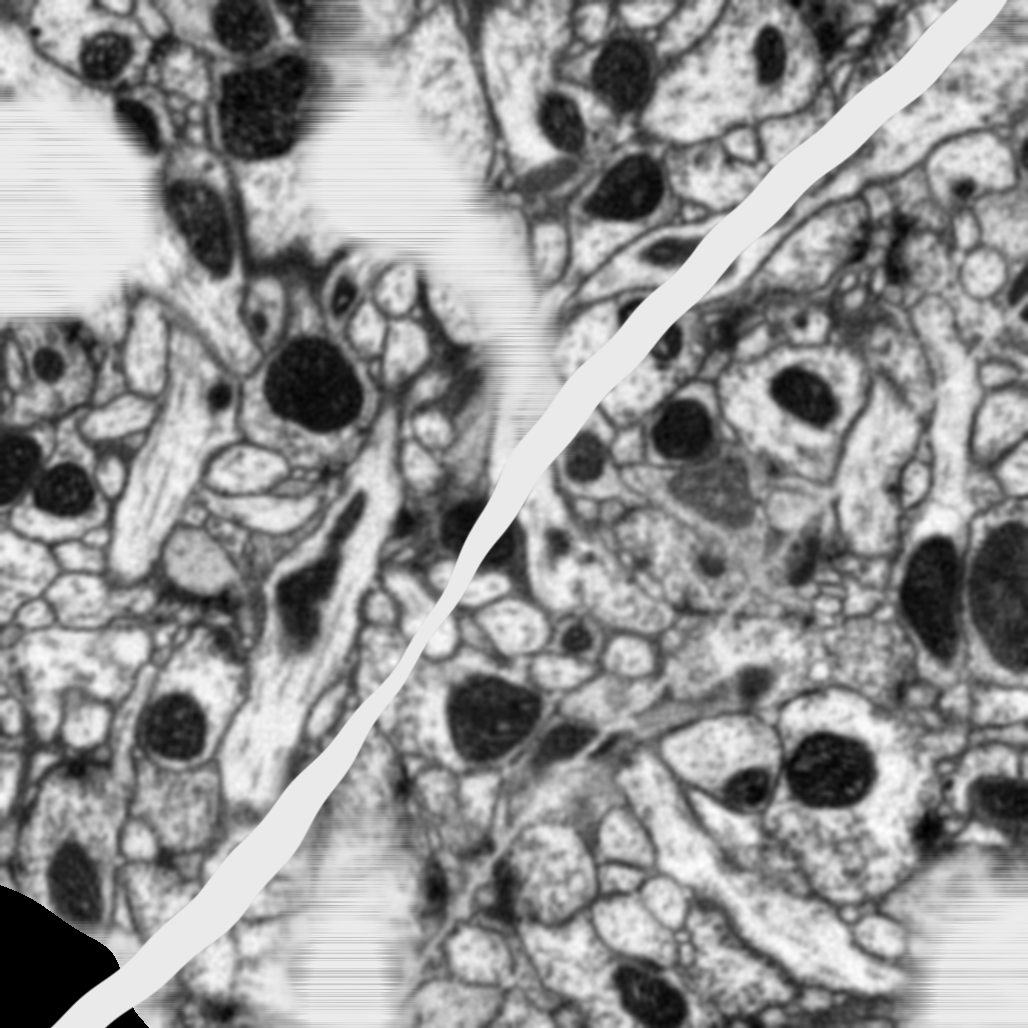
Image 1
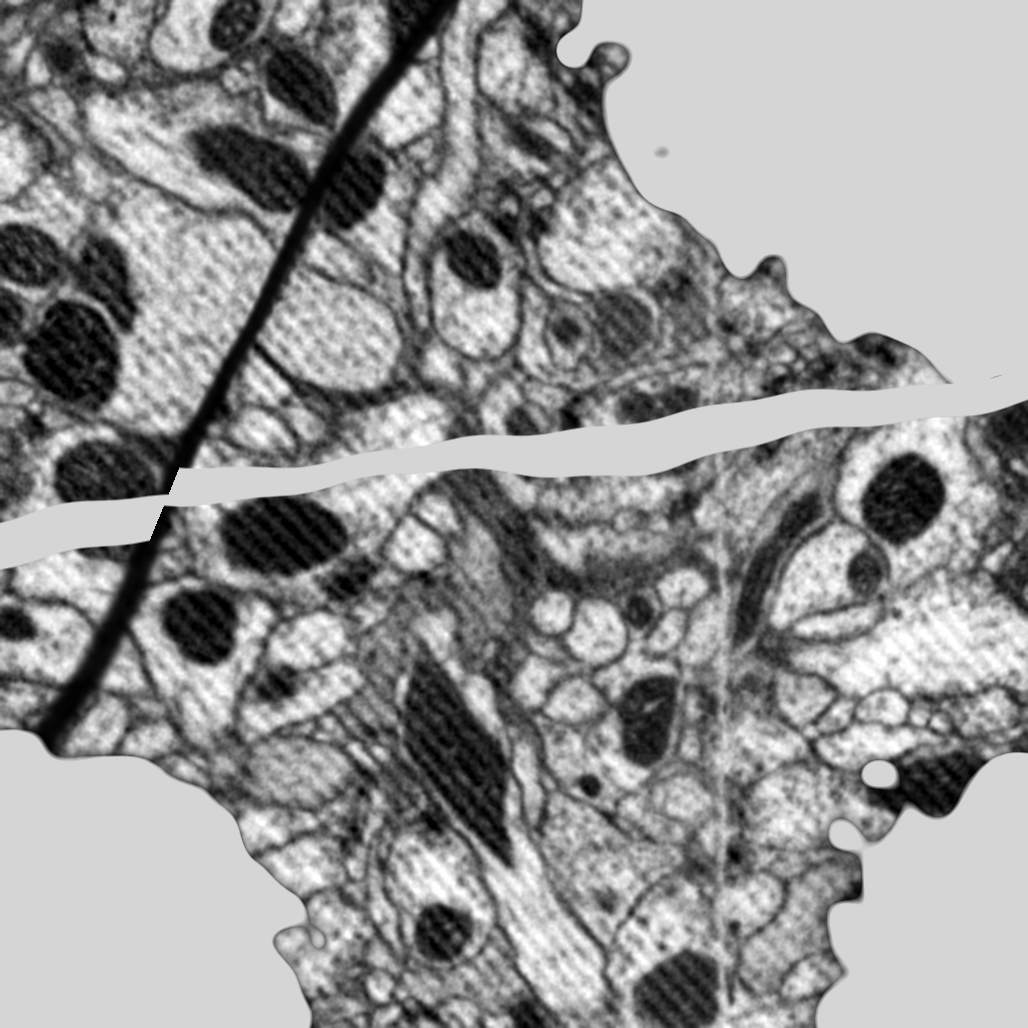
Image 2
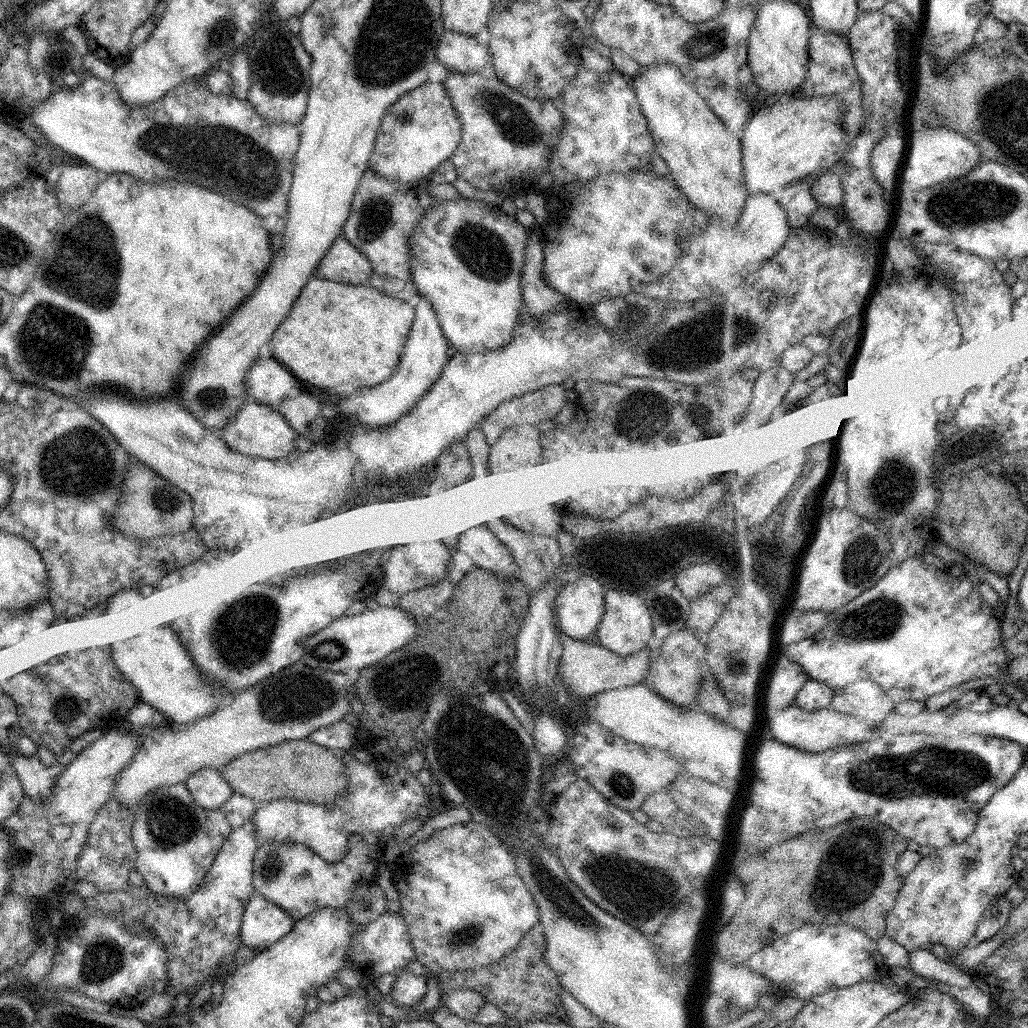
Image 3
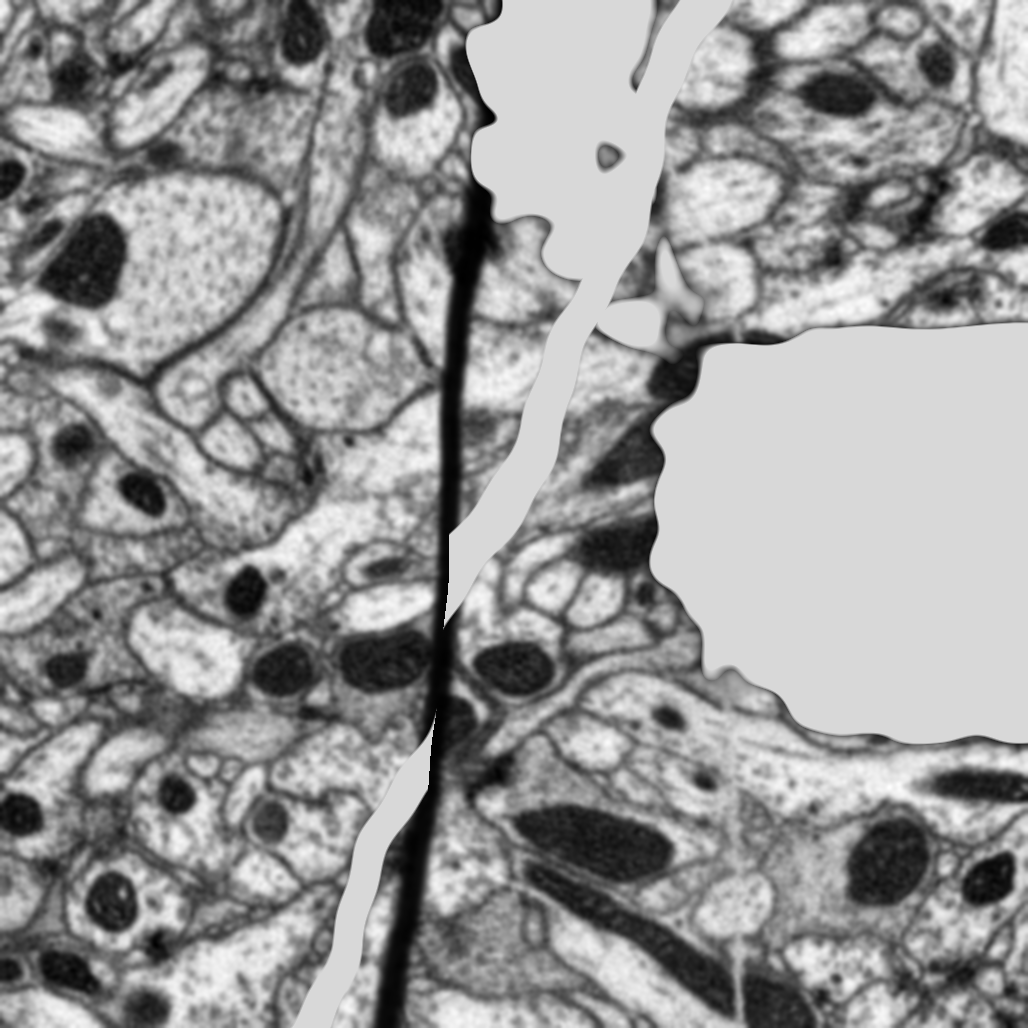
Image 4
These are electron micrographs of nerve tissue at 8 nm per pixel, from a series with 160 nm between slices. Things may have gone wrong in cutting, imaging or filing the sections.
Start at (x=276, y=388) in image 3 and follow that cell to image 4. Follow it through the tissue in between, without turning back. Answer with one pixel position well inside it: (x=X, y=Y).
(x=242, y=395)

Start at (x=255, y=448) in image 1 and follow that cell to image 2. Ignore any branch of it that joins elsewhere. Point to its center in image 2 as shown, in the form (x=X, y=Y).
(x=311, y=640)

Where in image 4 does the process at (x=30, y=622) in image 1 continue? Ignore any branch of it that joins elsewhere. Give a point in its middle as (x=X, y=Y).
(x=260, y=879)

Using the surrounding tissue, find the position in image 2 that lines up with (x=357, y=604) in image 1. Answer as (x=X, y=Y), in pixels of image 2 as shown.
(x=485, y=704)

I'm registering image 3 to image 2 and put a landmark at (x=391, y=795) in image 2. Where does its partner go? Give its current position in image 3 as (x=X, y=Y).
(x=407, y=800)

